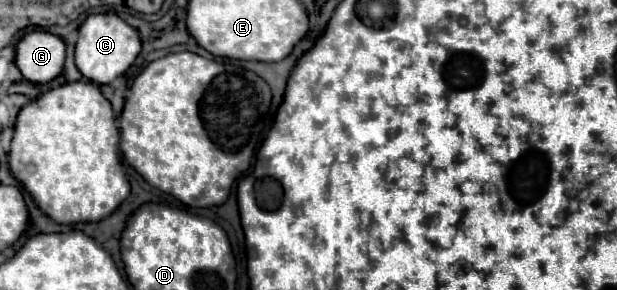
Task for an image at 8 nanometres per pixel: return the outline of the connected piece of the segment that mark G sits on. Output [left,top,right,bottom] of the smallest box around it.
[16,31,66,83]

